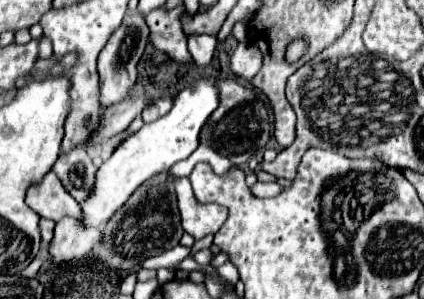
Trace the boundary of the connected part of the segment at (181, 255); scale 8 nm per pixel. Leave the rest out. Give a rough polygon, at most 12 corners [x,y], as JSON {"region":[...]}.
{"region":[[178,244],[142,261],[142,268],[174,268],[190,256],[191,248]]}

